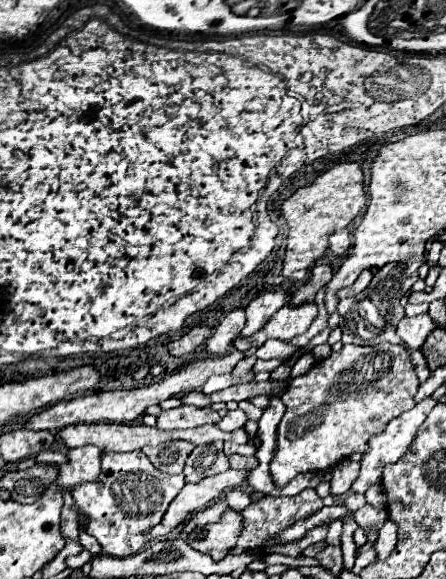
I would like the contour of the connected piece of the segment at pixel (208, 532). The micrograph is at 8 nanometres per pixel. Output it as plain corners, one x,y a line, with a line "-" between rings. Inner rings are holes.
227,509
219,521
215,523
207,523
203,527
193,529
187,535
187,543
199,551
199,553
207,553
213,559
221,561
235,545
237,539
243,531
243,517
241,513

